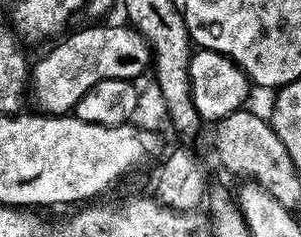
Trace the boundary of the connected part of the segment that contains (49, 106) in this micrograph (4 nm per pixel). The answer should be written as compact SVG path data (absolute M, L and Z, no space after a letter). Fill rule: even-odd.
M90 24L94 25L88 26L87 29L78 29L75 33L67 32L61 40L54 43L59 43L59 45L52 46L50 53L44 54L35 65L33 62L32 68L28 73L28 97L29 100L30 97L34 100L35 106L33 105L33 108L37 110L39 114L69 114L76 107L76 103L80 103L82 96L88 91L92 91L92 87L96 87L96 83L100 83L104 79L124 79L125 81L134 81L135 79L138 79L138 76L140 76L145 69L147 72L147 70L151 68L152 58L150 55L150 45L129 24Z

